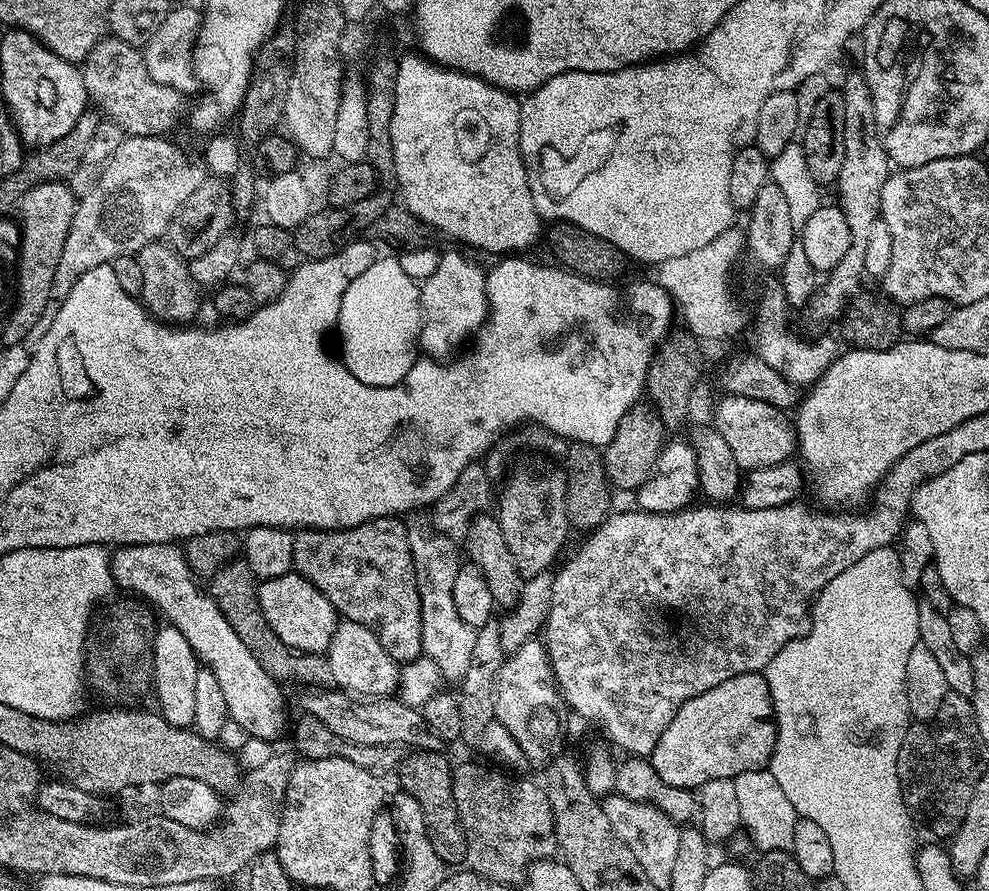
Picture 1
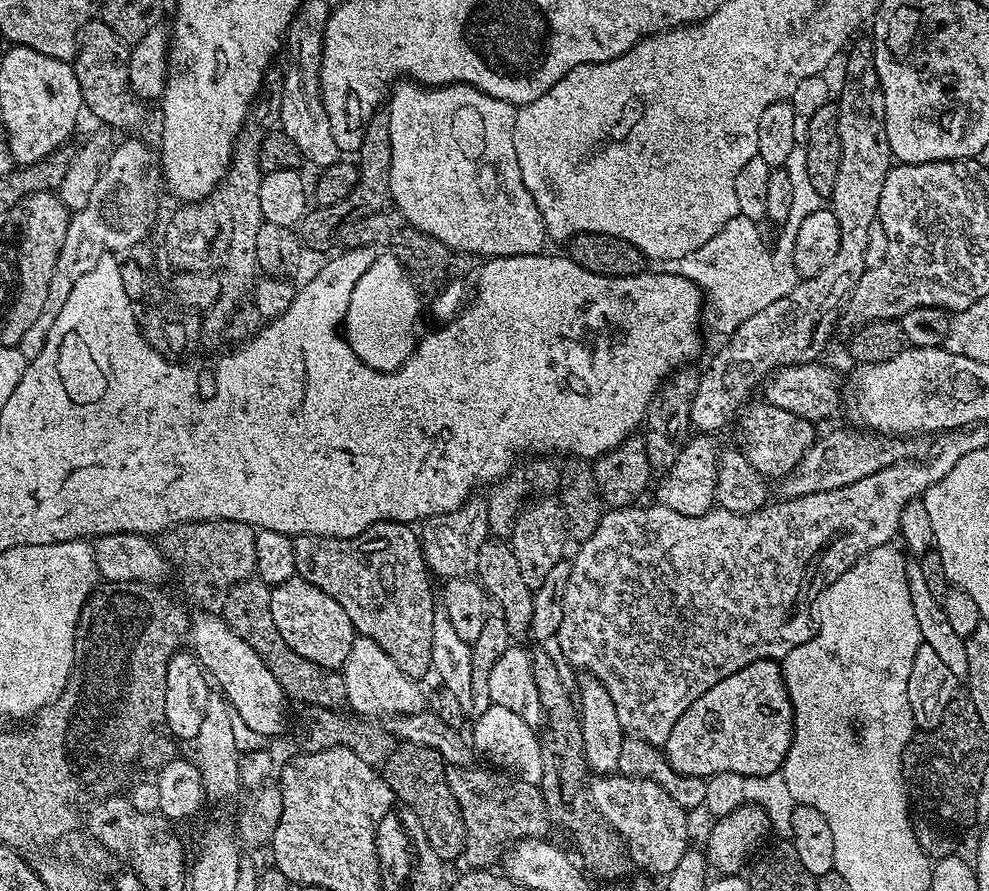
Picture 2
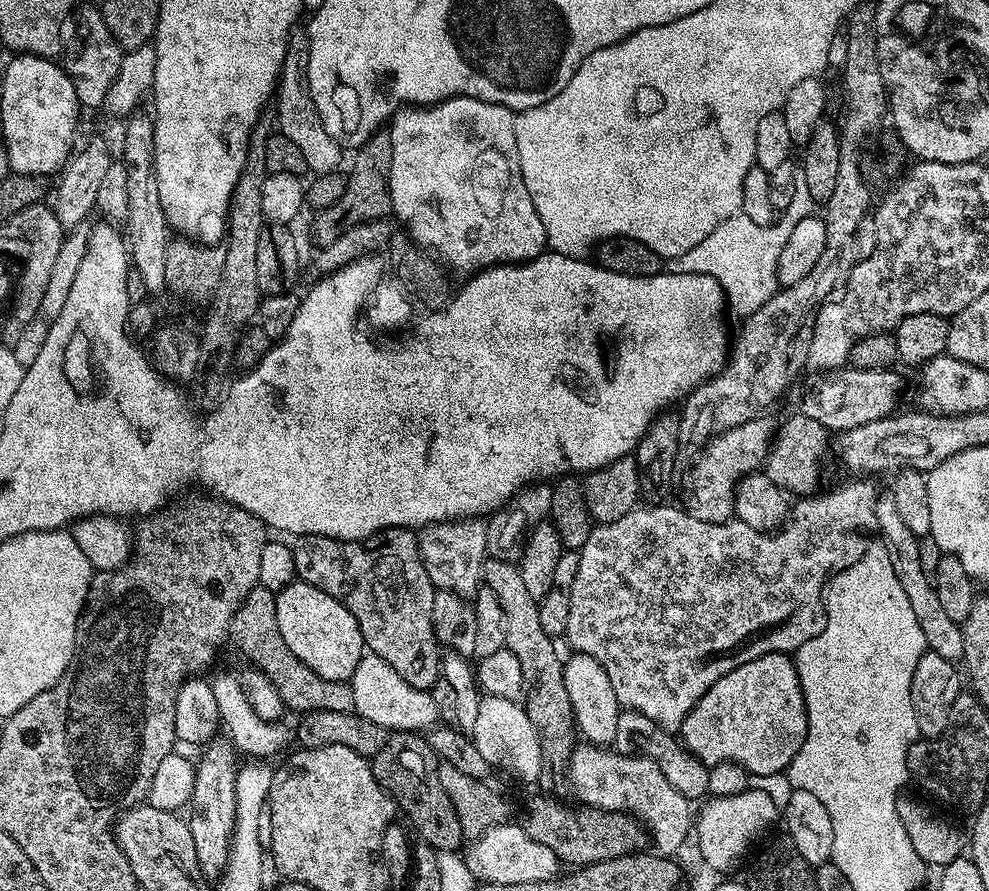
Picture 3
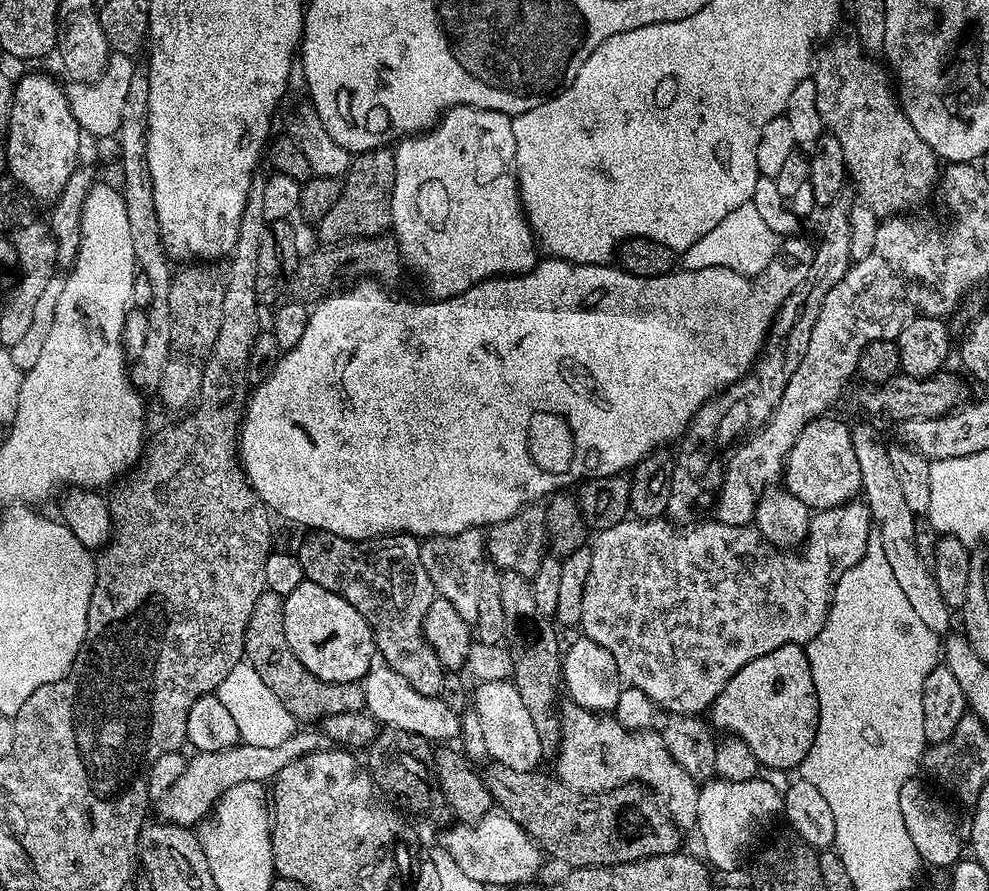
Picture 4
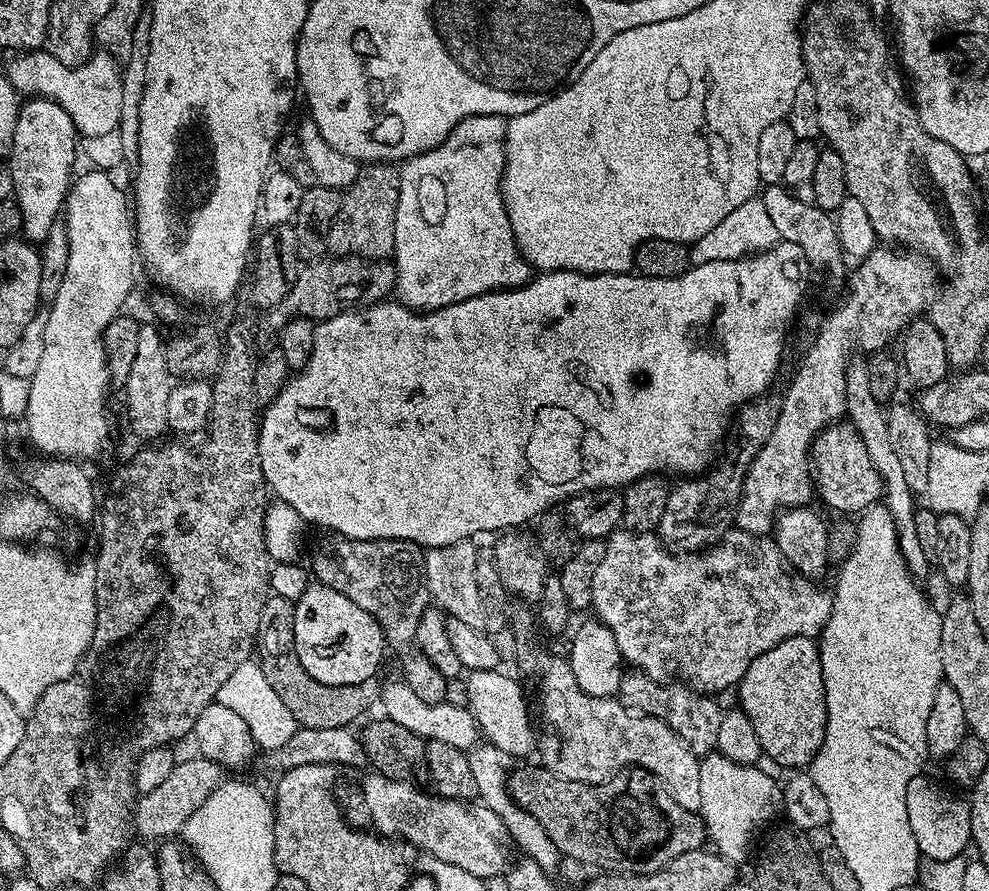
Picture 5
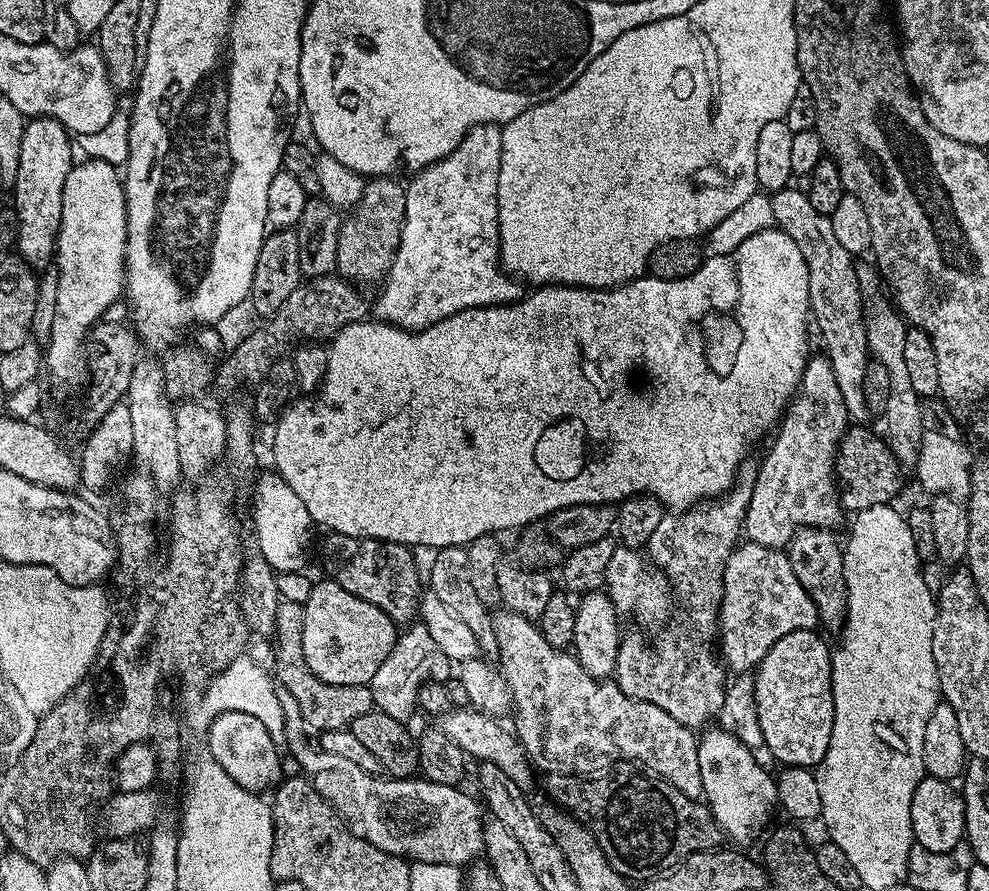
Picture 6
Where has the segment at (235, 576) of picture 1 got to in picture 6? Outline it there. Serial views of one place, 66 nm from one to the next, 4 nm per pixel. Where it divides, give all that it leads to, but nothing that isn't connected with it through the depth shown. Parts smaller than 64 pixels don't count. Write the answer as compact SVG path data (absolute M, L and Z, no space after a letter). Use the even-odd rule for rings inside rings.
M281 600L276 611L276 672L274 680L283 691L298 702L298 710L302 714L305 725L309 729L316 728L317 733L333 732L339 728L348 728L354 722L354 718L360 718L362 714L373 711L372 689L366 684L354 686L342 686L322 682L306 666L306 654L302 654L302 622L304 621L304 605L298 602L286 602Z

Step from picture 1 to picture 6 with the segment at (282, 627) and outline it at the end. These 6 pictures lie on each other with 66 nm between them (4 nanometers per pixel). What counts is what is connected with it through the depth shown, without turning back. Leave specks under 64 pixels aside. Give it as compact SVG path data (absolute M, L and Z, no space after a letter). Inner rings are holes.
M331 578L317 579L310 590L310 598L304 603L304 621L302 622L302 654L306 654L306 666L322 682L354 686L371 685L374 670L386 662L390 650L396 645L398 625L392 621L378 606L350 594L341 584Z

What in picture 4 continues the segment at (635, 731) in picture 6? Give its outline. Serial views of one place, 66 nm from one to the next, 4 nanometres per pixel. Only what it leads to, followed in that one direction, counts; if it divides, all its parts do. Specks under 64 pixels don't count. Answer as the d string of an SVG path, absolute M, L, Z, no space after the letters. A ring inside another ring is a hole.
M571 702L561 703L558 715L560 718L560 748L554 757L554 763L556 763L554 772L567 788L582 792L586 796L597 796L599 792L609 792L624 784L635 782L651 790L657 797L668 796L666 811L677 828L695 829L698 818L698 794L700 793L697 781L693 780L690 774L686 774L682 766L678 766L678 762L668 753L664 739L657 732L629 732L617 722L615 715L588 712Z

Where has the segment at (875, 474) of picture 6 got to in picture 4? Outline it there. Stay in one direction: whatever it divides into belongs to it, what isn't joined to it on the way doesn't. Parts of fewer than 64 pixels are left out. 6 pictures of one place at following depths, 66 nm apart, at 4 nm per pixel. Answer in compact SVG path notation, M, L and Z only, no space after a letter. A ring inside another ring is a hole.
M825 414L816 420L811 420L798 434L798 438L788 451L788 457L784 460L783 487L794 498L798 498L810 510L821 508L833 508L839 504L846 504L857 499L861 491L862 470L858 466L858 454L854 454L854 442L852 441L852 429L846 423L835 420L832 414Z

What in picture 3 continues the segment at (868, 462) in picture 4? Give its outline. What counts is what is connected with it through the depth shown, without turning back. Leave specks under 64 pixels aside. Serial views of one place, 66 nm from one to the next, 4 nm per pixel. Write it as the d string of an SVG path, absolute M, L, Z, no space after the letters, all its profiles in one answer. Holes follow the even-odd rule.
M884 494L877 499L875 523L880 524L879 543L886 546L886 554L890 554L890 566L894 566L894 574L898 582L902 582L902 590L906 590L906 598L910 602L910 607L914 609L914 618L918 618L918 626L922 626L925 645L942 658L953 662L963 661L964 647L960 625L954 622L954 618L946 615L945 608L938 603L935 583L922 572L921 559L918 558L920 540L912 533L910 526L902 522L892 495Z

